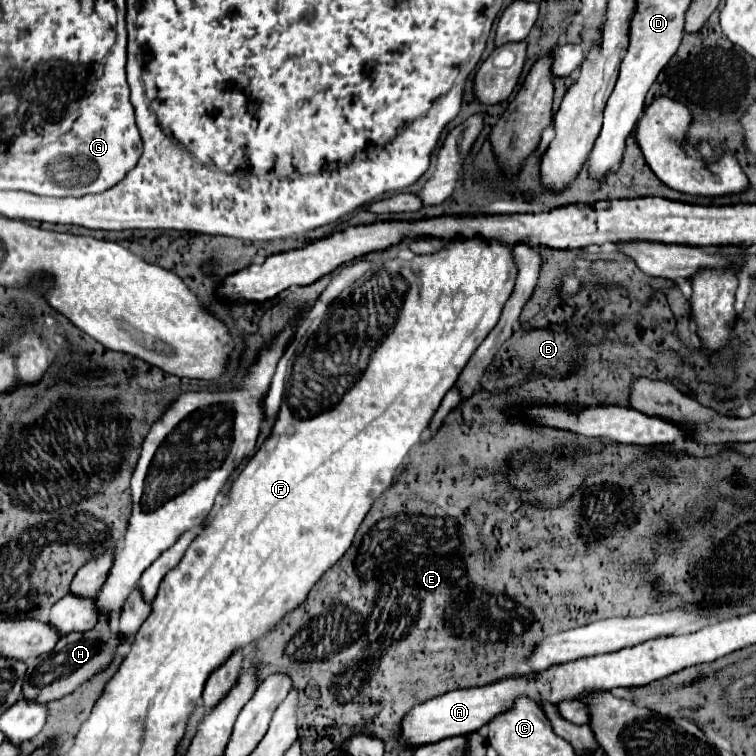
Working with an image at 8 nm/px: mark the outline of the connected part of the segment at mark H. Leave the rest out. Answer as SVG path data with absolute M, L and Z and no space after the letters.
M104 618L84 634L68 634L60 638L54 650L48 652L42 658L42 662L34 668L34 672L30 672L24 678L24 684L22 684L24 698L28 702L36 700L40 704L48 704L52 700L64 698L66 694L74 692L82 682L86 682L90 676L104 670L110 664L118 644L120 644L120 638L114 632L110 632L110 624Z

